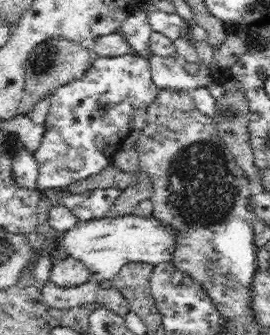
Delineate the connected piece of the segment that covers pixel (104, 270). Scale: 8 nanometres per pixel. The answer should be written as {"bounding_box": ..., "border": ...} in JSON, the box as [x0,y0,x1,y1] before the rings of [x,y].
{"bounding_box":[55,215,178,282],"border":[[[153,215],[148,216],[110,216],[90,220],[87,222],[79,221],[74,228],[68,230],[64,236],[58,238],[55,246],[58,246],[58,251],[61,252],[60,257],[66,255],[82,261],[82,265],[86,265],[86,269],[90,271],[92,279],[96,282],[103,280],[111,281],[113,276],[128,262],[147,262],[156,266],[161,262],[172,260],[174,254],[174,246],[178,244],[178,232],[174,231],[172,226],[163,224],[158,218]]]}

